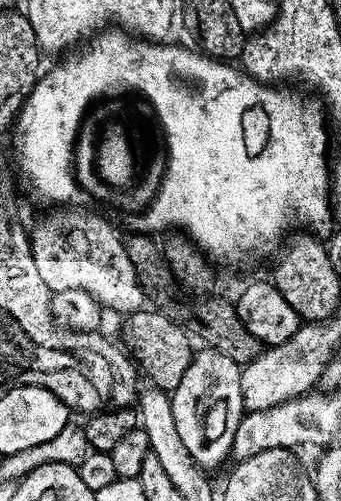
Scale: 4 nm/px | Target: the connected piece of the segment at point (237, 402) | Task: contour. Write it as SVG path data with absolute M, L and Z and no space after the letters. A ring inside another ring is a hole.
M211 348L197 349L192 355L192 362L182 376L182 382L176 390L171 391L175 427L182 436L182 441L190 450L197 465L203 468L216 466L225 457L231 455L234 444L234 432L238 432L238 424L245 416L244 401L242 400L242 384L240 371L242 367L230 360L230 356L222 356L222 352Z

